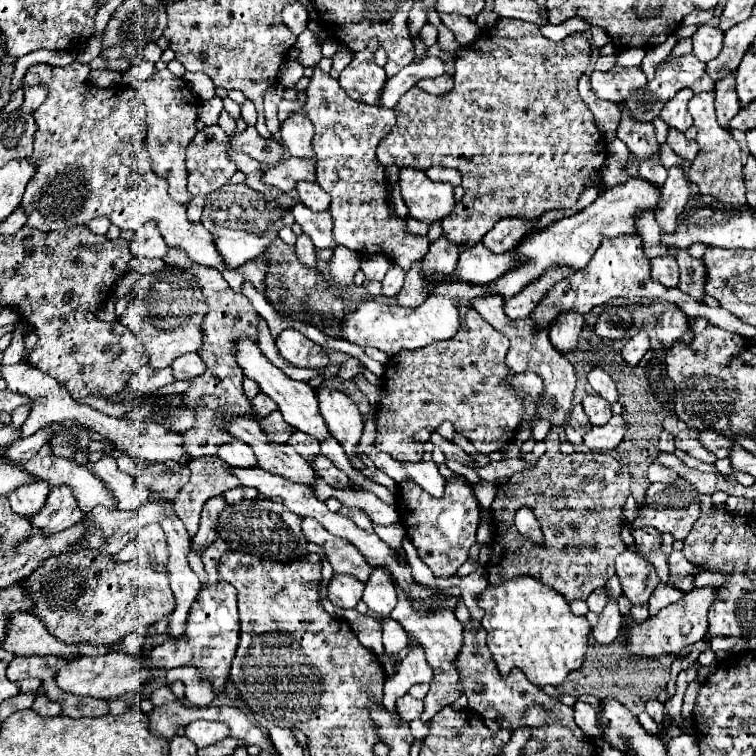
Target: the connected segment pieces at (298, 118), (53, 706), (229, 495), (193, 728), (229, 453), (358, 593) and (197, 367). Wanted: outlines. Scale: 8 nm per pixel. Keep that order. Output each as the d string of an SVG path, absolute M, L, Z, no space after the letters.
M300 110L296 116L280 124L280 142L290 156L304 156L316 162L312 136L314 136L314 126L304 116L304 110Z
M38 696L38 698L34 700L34 704L32 704L32 710L38 712L40 716L58 716L58 714L62 712L60 704L48 700L46 696Z
M238 486L238 488L224 492L224 498L228 500L228 504L234 504L234 502L240 502L240 500L246 500L246 498L254 500L256 496L258 496L258 492L252 490L252 488L246 488L246 486Z
M194 720L186 726L186 736L198 746L206 748L218 740L224 740L230 736L228 726L220 722L208 722L208 720Z
M234 438L232 442L218 444L216 456L222 458L230 466L256 466L256 456L248 444Z
M334 574L328 582L328 598L334 606L354 608L362 598L364 584L350 574Z
M188 352L188 354L178 356L170 366L174 370L176 380L190 380L190 378L202 374L204 368L206 368L196 352Z

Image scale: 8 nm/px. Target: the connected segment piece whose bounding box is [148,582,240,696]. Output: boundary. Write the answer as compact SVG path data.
M218 582L214 590L200 590L186 620L184 636L168 636L166 642L154 646L148 654L150 664L160 670L170 670L178 666L194 666L200 670L202 678L210 682L214 696L220 696L226 690L230 664L234 660L240 640L240 620L236 608L236 590L228 582Z

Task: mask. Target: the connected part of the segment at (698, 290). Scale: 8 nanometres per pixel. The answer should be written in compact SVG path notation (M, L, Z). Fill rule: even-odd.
M680 250L676 254L678 268L680 268L680 284L678 288L692 296L694 300L702 302L704 296L704 266L698 258L688 256L686 250Z

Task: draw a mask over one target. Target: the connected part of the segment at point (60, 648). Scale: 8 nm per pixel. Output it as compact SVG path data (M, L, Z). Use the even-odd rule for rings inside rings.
M30 612L12 614L6 642L2 642L2 648L8 652L14 652L18 656L32 656L32 654L88 654L88 656L100 656L106 654L106 646L94 646L94 644L64 644L56 640L44 624Z

